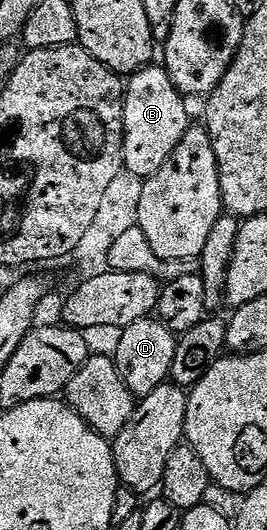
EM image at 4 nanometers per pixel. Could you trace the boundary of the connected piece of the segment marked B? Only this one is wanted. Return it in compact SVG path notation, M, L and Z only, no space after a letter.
M150 63L132 74L125 85L125 163L124 172L139 175L142 179L155 175L171 157L183 135L191 128L186 98L171 83L171 75L160 64Z

